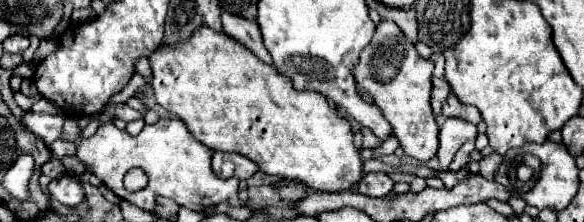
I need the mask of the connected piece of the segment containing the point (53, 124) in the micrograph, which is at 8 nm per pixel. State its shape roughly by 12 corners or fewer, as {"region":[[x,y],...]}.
{"region":[[26,110],[22,124],[48,146],[60,138],[64,116]]}

